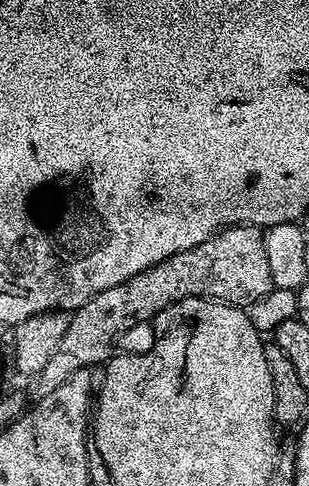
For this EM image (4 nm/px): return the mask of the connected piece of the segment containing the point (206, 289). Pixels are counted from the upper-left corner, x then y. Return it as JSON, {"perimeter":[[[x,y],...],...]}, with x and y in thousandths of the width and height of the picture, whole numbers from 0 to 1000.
{"perimeter":[[[767,461],[722,471],[667,498],[615,514],[589,514],[492,551],[434,564],[356,597],[330,597],[291,621],[230,644],[214,689],[188,704],[175,737],[136,753],[129,772],[113,776],[120,817],[188,802],[201,786],[256,757],[307,759],[366,730],[362,714],[385,691],[401,691],[437,667],[476,669],[537,630],[618,609],[657,609],[728,626],[806,630],[883,595],[874,547],[861,541],[854,477],[809,461]]]}

